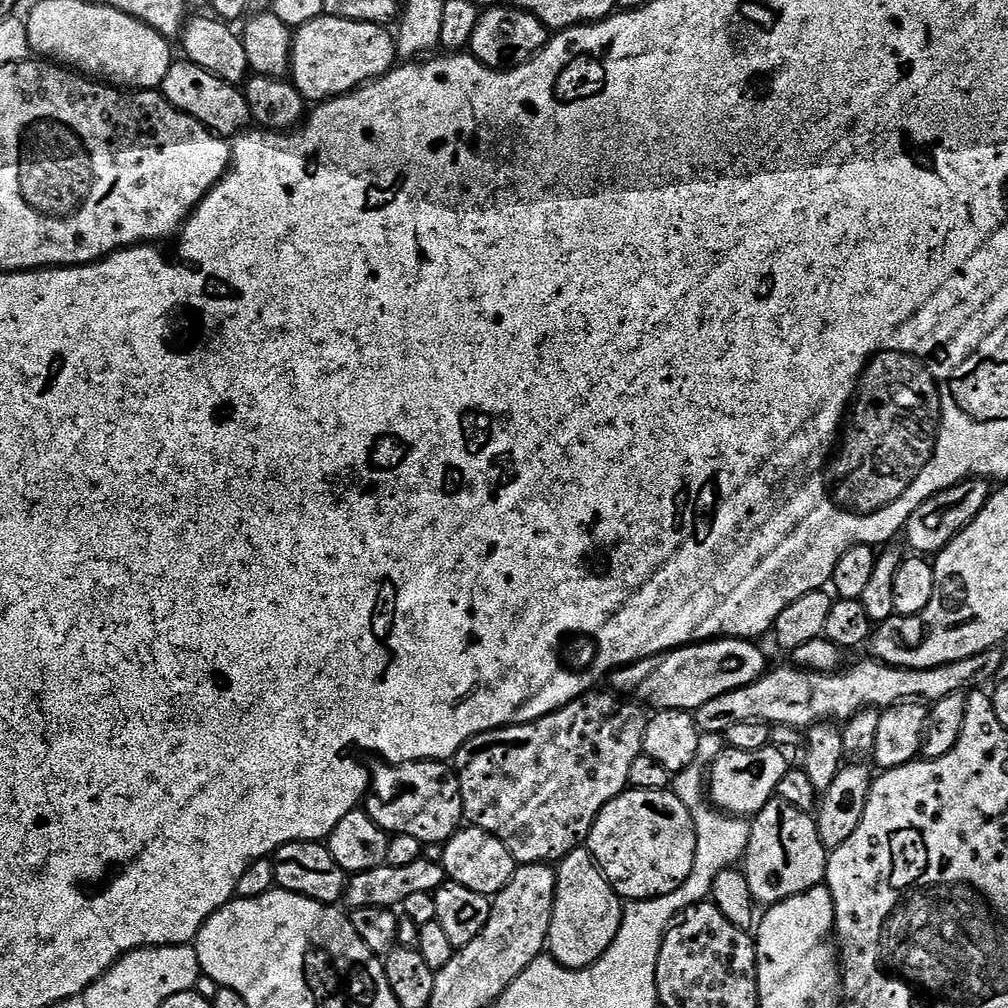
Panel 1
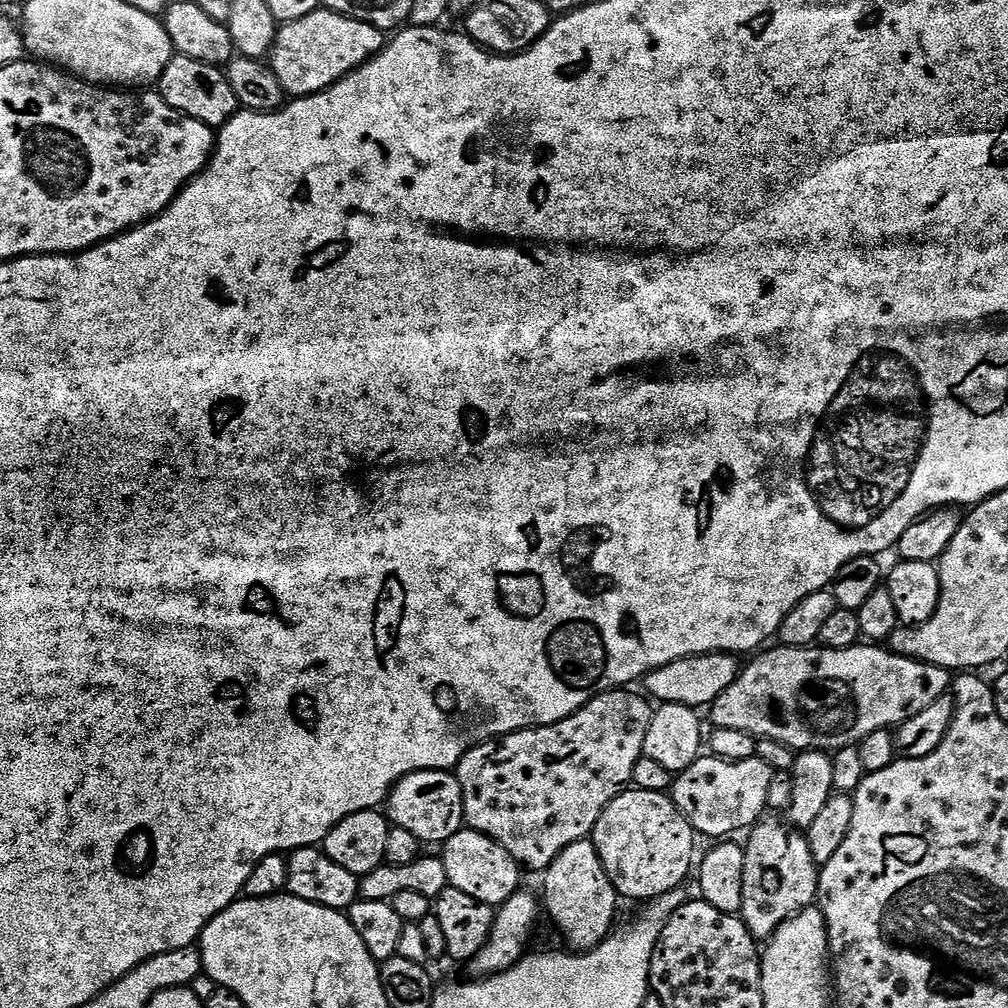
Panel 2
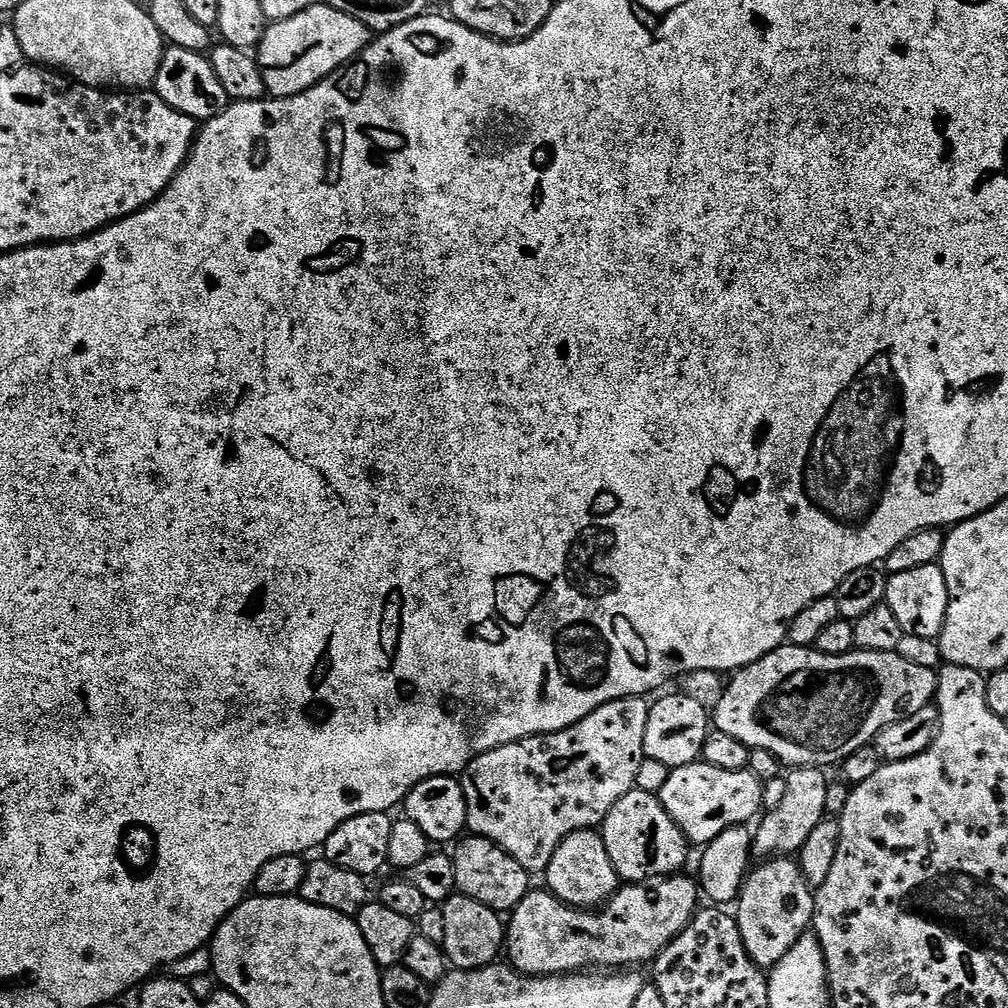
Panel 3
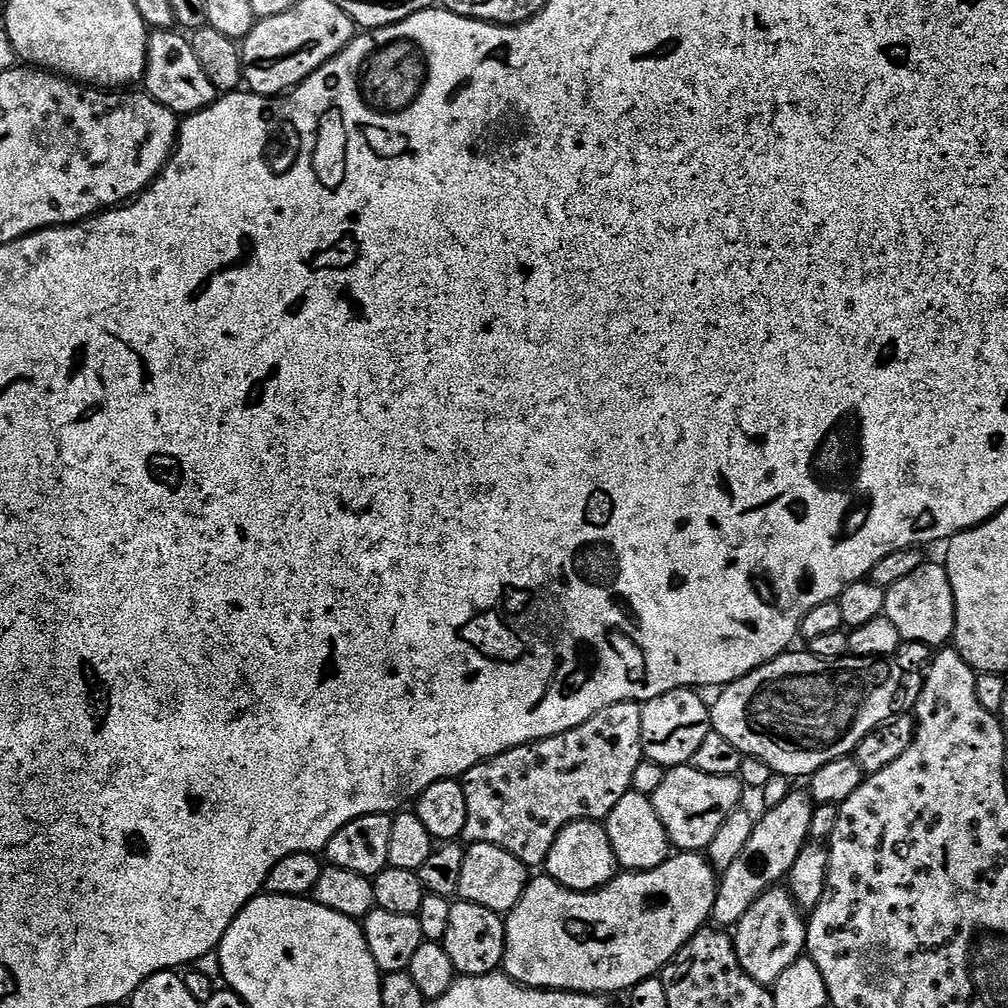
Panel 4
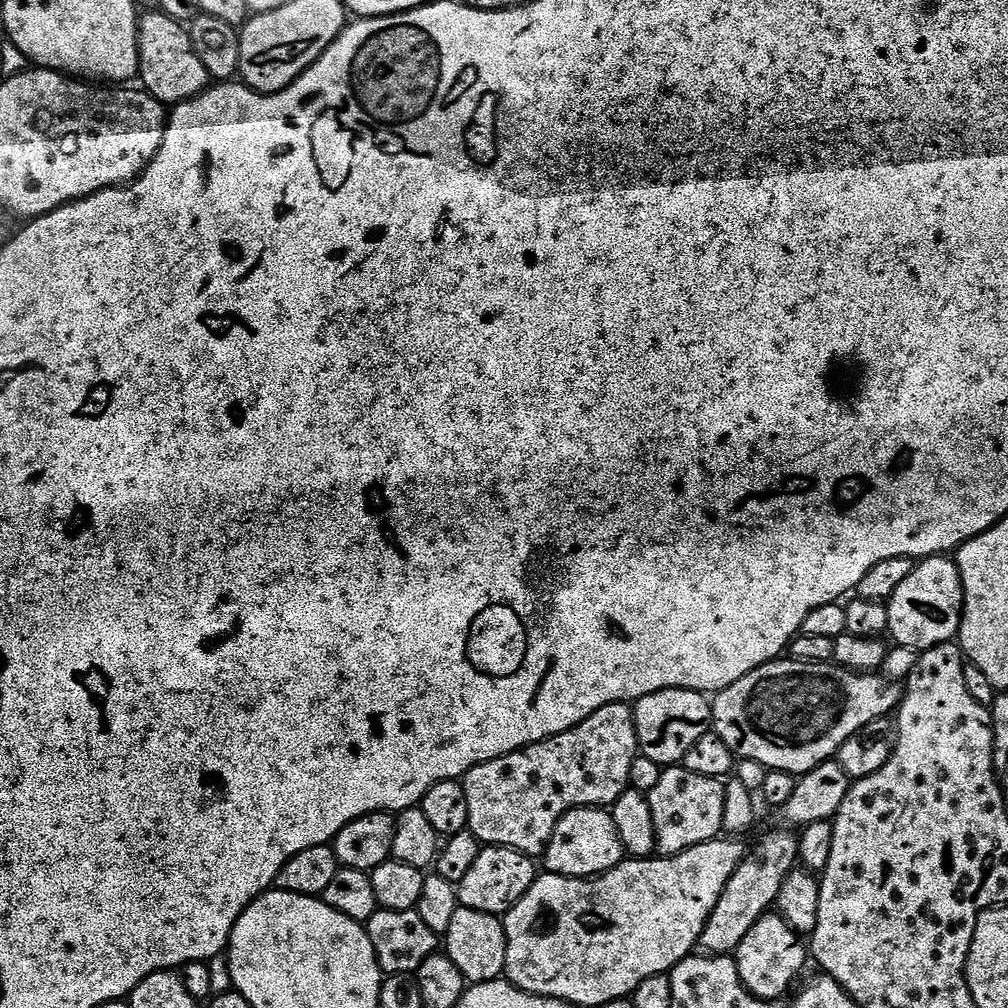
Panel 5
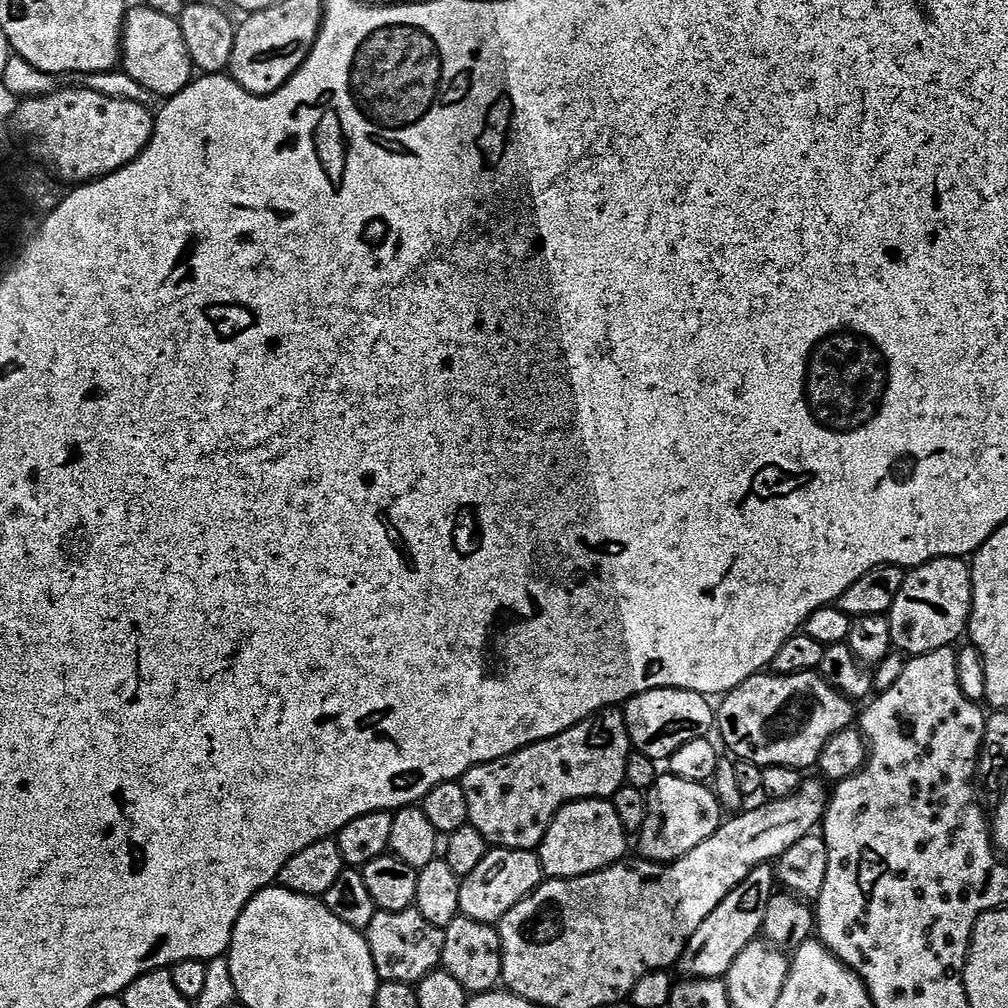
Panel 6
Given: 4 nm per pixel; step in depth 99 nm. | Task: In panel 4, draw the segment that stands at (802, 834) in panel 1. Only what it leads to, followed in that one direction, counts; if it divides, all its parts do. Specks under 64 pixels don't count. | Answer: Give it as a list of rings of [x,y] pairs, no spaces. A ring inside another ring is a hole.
[[[787,887],[767,888],[734,926],[734,939],[742,970],[746,970],[754,982],[775,986],[778,978],[805,955],[808,943],[805,913],[796,905],[796,899]]]

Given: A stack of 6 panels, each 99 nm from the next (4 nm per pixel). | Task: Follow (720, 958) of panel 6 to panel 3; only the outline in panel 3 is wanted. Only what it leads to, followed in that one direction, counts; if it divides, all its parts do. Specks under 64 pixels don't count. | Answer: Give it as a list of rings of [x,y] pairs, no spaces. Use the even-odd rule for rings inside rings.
[[[794,768],[786,776],[786,798],[782,798],[782,803],[774,810],[764,812],[759,821],[760,829],[755,829],[752,838],[752,855],[756,858],[788,858],[799,853],[800,847],[810,838],[814,831],[814,826],[818,822],[826,819],[826,796],[829,786],[829,777],[824,777],[825,773],[818,768]]]

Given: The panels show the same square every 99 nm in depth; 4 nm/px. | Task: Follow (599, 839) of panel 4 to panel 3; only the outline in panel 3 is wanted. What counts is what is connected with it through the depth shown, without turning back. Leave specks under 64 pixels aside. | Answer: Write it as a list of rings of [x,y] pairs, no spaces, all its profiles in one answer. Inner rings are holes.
[[[596,830],[575,832],[566,837],[562,846],[554,850],[554,858],[550,858],[546,879],[547,891],[553,896],[557,896],[572,908],[585,910],[596,910],[607,904],[622,884],[616,875],[614,863],[606,852],[606,842]]]

